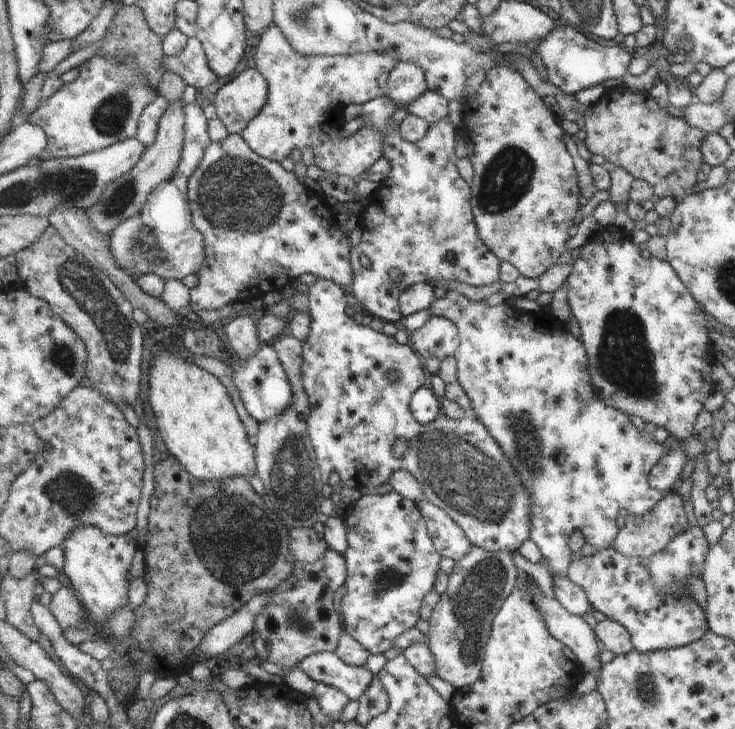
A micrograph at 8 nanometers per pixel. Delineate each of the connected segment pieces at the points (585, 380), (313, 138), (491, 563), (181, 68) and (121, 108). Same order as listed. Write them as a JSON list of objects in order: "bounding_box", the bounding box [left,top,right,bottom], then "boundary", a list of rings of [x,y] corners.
[{"bounding_box":[429,291,678,575],"boundary":[[[445,291],[447,294],[438,298],[429,308],[432,316],[445,317],[451,321],[458,330],[458,347],[452,356],[456,362],[456,383],[459,384],[465,396],[469,399],[469,404],[472,406],[475,419],[480,421],[489,432],[493,440],[500,445],[504,455],[514,468],[518,480],[528,493],[529,497],[529,532],[528,539],[535,543],[535,546],[540,550],[541,556],[548,562],[547,570],[553,575],[565,575],[568,564],[571,561],[571,552],[568,549],[568,537],[574,533],[579,533],[587,544],[591,544],[595,550],[601,551],[609,548],[614,538],[616,537],[618,528],[615,525],[617,510],[627,510],[632,515],[644,515],[649,509],[652,509],[658,500],[664,495],[658,490],[652,489],[648,485],[648,472],[651,467],[662,457],[665,452],[665,446],[669,446],[671,442],[678,440],[668,436],[663,444],[655,442],[652,433],[638,430],[633,426],[626,414],[618,411],[616,408],[607,406],[602,398],[597,396],[592,384],[588,369],[588,355],[585,354],[582,344],[569,333],[566,325],[560,320],[557,320],[553,315],[545,311],[540,313],[522,312],[516,310],[513,306],[505,302],[499,303],[493,307],[487,307],[480,304],[479,301],[471,303],[462,294],[455,291]]]},{"bounding_box":[241,23,396,178],"boundary":[[[273,23],[263,33],[253,55],[255,69],[267,79],[267,104],[260,114],[256,116],[241,136],[248,141],[249,146],[262,157],[272,161],[281,162],[288,157],[289,152],[303,148],[312,148],[314,163],[325,173],[337,174],[337,176],[349,176],[359,178],[363,172],[367,172],[381,156],[384,156],[384,134],[375,127],[363,126],[348,137],[341,136],[341,124],[343,124],[343,108],[349,104],[368,103],[373,99],[383,97],[387,91],[387,84],[393,68],[396,67],[396,57],[388,53],[371,51],[357,53],[356,55],[311,55],[305,56],[291,44],[289,37]]]},{"bounding_box":[428,546,516,690],"boundary":[[[473,546],[456,562],[455,570],[430,618],[428,646],[436,656],[437,675],[455,690],[476,682],[481,675],[484,646],[499,607],[516,586],[516,568],[507,551],[485,552]]]},{"bounding_box":[164,37,221,89],"boundary":[[[197,37],[188,40],[185,50],[179,56],[165,55],[164,68],[178,74],[189,86],[196,89],[221,83],[210,67],[202,42]]]},{"bounding_box":[29,53,158,157],"boundary":[[[122,53],[115,61],[112,57],[93,56],[79,66],[79,76],[72,83],[64,83],[55,96],[41,100],[29,117],[34,125],[40,126],[48,136],[47,151],[51,157],[80,157],[97,152],[112,144],[135,139],[138,124],[144,110],[158,97],[157,90],[148,83],[144,70],[136,64],[135,57]]]}]

